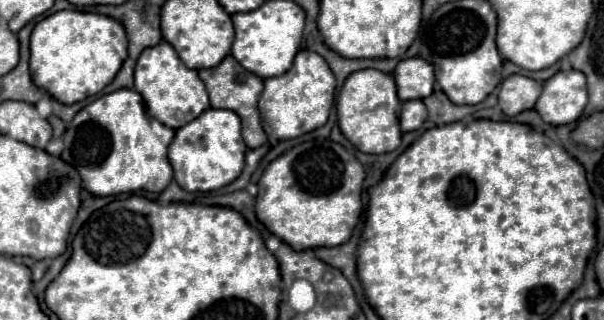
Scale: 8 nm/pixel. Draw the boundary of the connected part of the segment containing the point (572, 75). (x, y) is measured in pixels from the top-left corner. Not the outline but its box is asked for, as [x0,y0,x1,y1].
[535,71,587,125]

